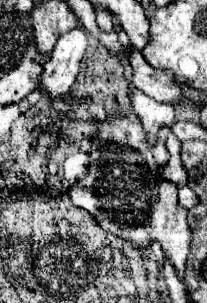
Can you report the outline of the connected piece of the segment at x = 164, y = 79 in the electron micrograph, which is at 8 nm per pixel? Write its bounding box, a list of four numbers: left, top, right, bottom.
[128,50,182,102]

